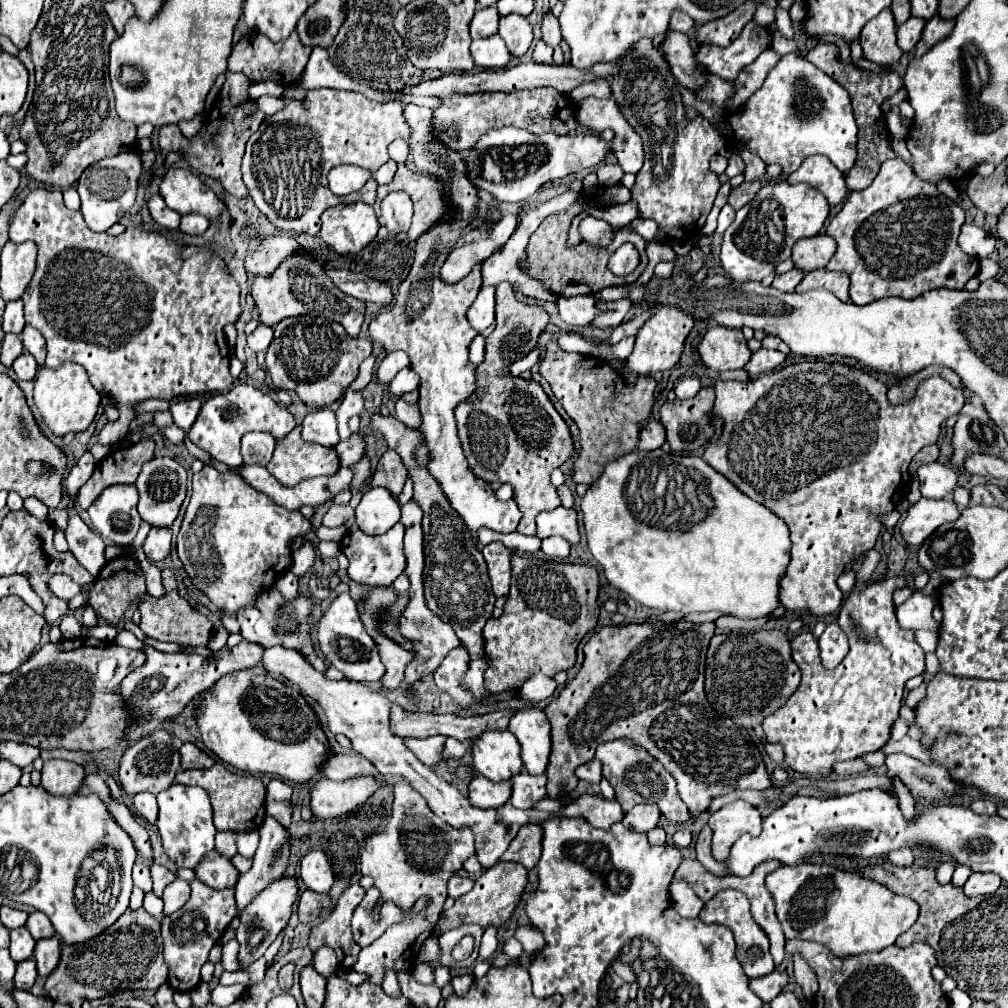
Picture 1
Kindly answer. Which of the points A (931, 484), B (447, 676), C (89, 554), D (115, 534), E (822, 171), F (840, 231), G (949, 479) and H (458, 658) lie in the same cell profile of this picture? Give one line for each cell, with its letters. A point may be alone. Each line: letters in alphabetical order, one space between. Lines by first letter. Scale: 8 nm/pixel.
A G
B H
C
D
E
F

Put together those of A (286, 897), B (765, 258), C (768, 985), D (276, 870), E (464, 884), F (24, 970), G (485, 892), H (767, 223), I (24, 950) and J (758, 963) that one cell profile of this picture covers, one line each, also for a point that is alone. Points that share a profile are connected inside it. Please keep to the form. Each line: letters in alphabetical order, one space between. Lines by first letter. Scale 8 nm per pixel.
A
B H
C
D
E
F
G
I
J

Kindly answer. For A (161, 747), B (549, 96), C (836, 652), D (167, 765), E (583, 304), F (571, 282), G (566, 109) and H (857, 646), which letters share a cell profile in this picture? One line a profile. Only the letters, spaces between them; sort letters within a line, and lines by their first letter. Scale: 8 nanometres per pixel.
A D
B G
C
E
F
H

